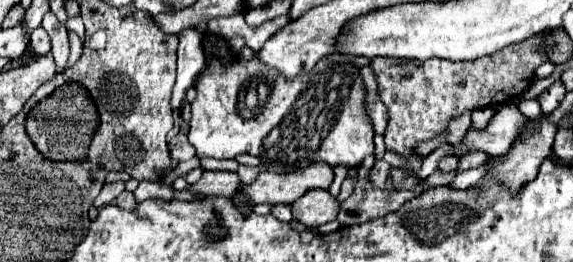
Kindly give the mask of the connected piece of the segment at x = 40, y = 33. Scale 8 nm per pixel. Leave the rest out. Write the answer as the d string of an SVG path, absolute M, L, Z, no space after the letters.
M39 27L39 29L35 29L35 31L31 33L29 45L31 45L31 49L33 49L37 55L45 55L45 53L51 51L51 41L49 41L49 35L45 33L43 27Z

